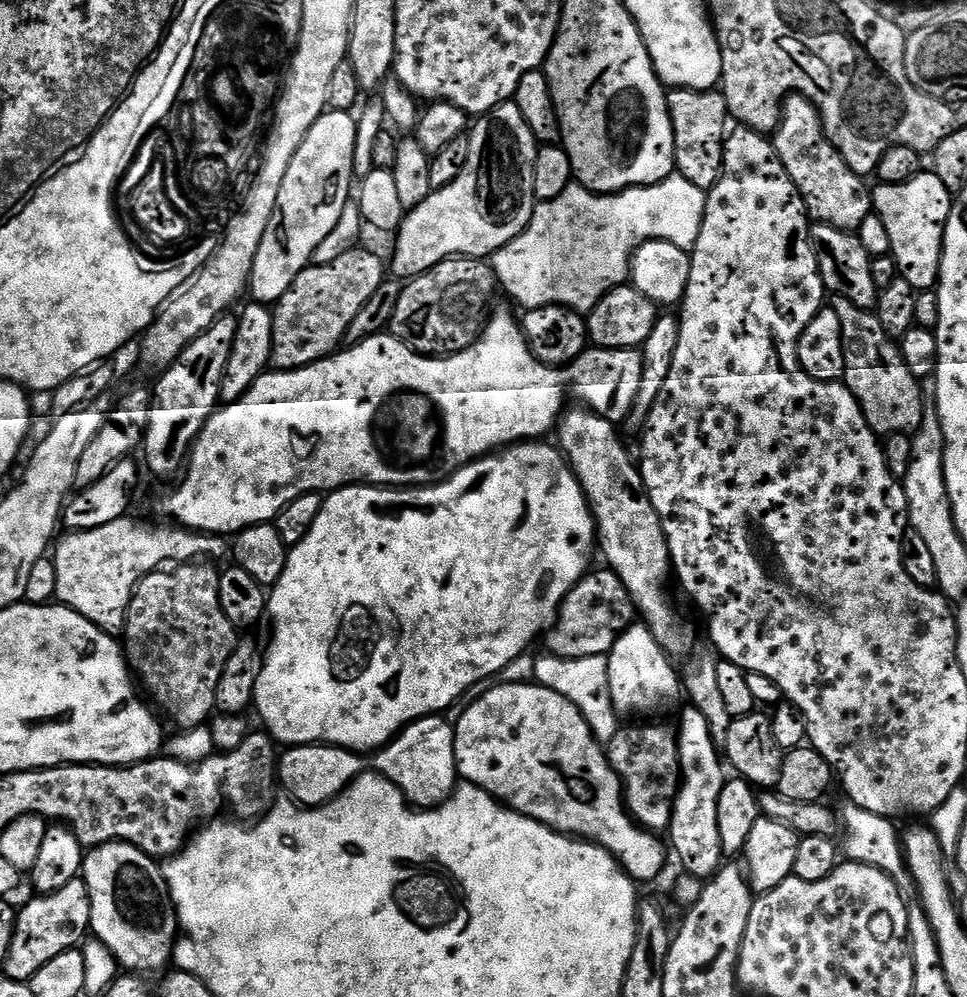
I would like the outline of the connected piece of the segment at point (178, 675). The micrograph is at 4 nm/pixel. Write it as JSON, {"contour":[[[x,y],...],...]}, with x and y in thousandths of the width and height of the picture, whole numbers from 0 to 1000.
{"contour":[[[195,564],[185,568],[175,569],[173,572],[162,572],[151,580],[147,580],[145,586],[141,590],[141,595],[137,597],[137,603],[132,609],[132,619],[128,625],[128,632],[126,635],[126,649],[132,664],[132,669],[143,679],[147,690],[147,685],[149,685],[150,691],[148,690],[148,693],[150,695],[153,693],[154,696],[157,697],[158,703],[156,702],[156,705],[160,707],[166,715],[170,713],[176,721],[183,722],[183,724],[186,725],[185,729],[190,732],[208,729],[208,727],[224,713],[223,693],[225,692],[225,680],[230,680],[230,672],[234,672],[234,664],[238,660],[238,656],[244,651],[244,644],[246,641],[246,631],[244,627],[238,624],[238,620],[234,620],[234,616],[230,616],[230,608],[225,604],[228,574],[224,573],[224,571],[221,572],[219,570],[222,569],[215,564]]]}

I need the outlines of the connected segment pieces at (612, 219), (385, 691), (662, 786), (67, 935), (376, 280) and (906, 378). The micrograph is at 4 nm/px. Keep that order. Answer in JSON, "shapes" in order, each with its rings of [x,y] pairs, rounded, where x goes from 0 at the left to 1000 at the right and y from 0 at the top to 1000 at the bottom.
{"shapes":[[[[702,175],[690,177],[685,183],[666,189],[648,189],[645,193],[622,195],[592,184],[572,201],[559,201],[554,206],[548,223],[523,247],[507,258],[509,272],[516,288],[521,289],[539,305],[539,310],[559,309],[579,305],[593,313],[607,315],[624,297],[640,289],[650,280],[654,254],[669,241],[688,241],[702,249],[714,251],[722,243],[730,211],[729,190],[718,187]]],[[[539,443],[520,451],[514,451],[504,457],[497,457],[494,461],[489,461],[487,465],[480,466],[461,481],[456,481],[453,485],[445,485],[432,489],[407,489],[404,487],[357,487],[340,492],[335,497],[335,507],[325,520],[325,528],[312,540],[312,544],[301,547],[298,563],[292,572],[292,580],[280,587],[279,597],[275,602],[275,618],[279,623],[281,621],[281,643],[276,643],[275,653],[273,656],[273,667],[271,676],[267,676],[267,688],[265,689],[265,701],[263,703],[263,714],[269,717],[272,729],[275,731],[282,743],[290,748],[305,748],[307,746],[346,746],[350,750],[362,750],[365,754],[373,756],[384,755],[386,752],[392,752],[405,741],[410,735],[417,732],[420,727],[425,726],[428,722],[435,722],[437,718],[449,718],[452,716],[462,715],[462,710],[475,700],[479,694],[484,694],[491,688],[495,682],[501,682],[504,678],[513,678],[520,670],[525,670],[560,635],[574,623],[575,615],[579,613],[579,606],[587,598],[587,593],[604,581],[609,573],[608,565],[612,562],[612,550],[617,549],[618,539],[616,537],[616,523],[612,520],[612,512],[608,508],[608,502],[604,497],[604,492],[600,486],[600,480],[592,472],[584,456],[578,448],[571,449],[567,443]]],[[[654,724],[650,730],[638,729],[635,740],[628,743],[627,753],[629,763],[641,778],[641,785],[645,787],[645,805],[655,822],[663,830],[679,837],[690,836],[695,817],[699,797],[703,795],[703,740],[698,729],[683,724]]],[[[86,881],[68,885],[68,889],[59,895],[47,895],[34,900],[17,917],[14,945],[10,945],[10,957],[6,957],[6,965],[2,969],[3,978],[10,983],[32,984],[33,979],[48,969],[48,965],[80,950],[92,938],[95,930],[93,897]]],[[[371,247],[354,255],[354,259],[345,259],[345,263],[323,265],[312,270],[300,291],[296,291],[283,306],[281,365],[290,371],[315,369],[317,365],[326,365],[344,356],[353,348],[358,331],[362,323],[366,323],[370,311],[387,299],[398,279],[398,262]]],[[[860,297],[858,307],[871,323],[871,343],[873,344],[873,388],[883,395],[889,404],[891,415],[907,438],[917,439],[937,433],[946,434],[956,421],[952,382],[941,375],[931,354],[930,344],[912,331],[912,323],[905,312],[888,309],[870,297]]]]}

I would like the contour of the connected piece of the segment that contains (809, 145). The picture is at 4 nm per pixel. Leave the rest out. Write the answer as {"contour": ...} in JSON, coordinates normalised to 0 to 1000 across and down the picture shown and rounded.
{"contour":[[[820,94],[811,99],[807,124],[800,133],[800,143],[805,158],[809,158],[809,166],[813,166],[813,175],[817,175],[817,183],[825,187],[825,195],[829,195],[831,206],[836,208],[837,218],[841,222],[856,225],[860,229],[870,229],[872,233],[884,234],[896,223],[898,217],[903,216],[903,190],[897,189],[895,178],[888,177],[867,154],[867,150],[852,133],[852,124],[848,120],[848,111],[829,95]]]}

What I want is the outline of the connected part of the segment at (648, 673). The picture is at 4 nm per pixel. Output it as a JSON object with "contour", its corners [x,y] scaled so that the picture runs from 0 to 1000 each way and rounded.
{"contour":[[[665,624],[655,625],[635,644],[632,654],[629,655],[629,687],[631,688],[631,700],[635,712],[642,719],[649,720],[678,720],[681,714],[691,714],[699,705],[705,702],[705,682],[701,677],[701,670],[698,670],[696,663],[690,654],[685,652],[676,640],[676,636]]]}

